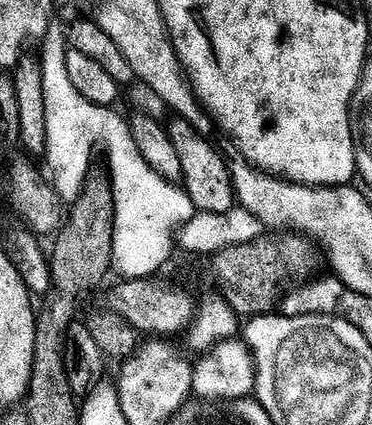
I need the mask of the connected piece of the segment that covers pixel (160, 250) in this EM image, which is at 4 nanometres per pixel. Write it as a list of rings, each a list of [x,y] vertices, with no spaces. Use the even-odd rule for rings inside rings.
[[[103,146],[107,170],[94,175],[88,187],[103,188],[107,192],[108,212],[112,212],[114,224],[114,240],[111,243],[112,251],[123,248],[123,256],[114,261],[114,269],[121,270],[123,275],[132,279],[148,277],[151,271],[164,267],[170,261],[171,244],[173,248],[173,236],[165,229],[188,220],[191,216],[190,200],[186,189],[176,186],[159,173],[154,171],[144,160],[138,150],[123,152],[127,156],[117,160],[111,150],[111,146]]]

